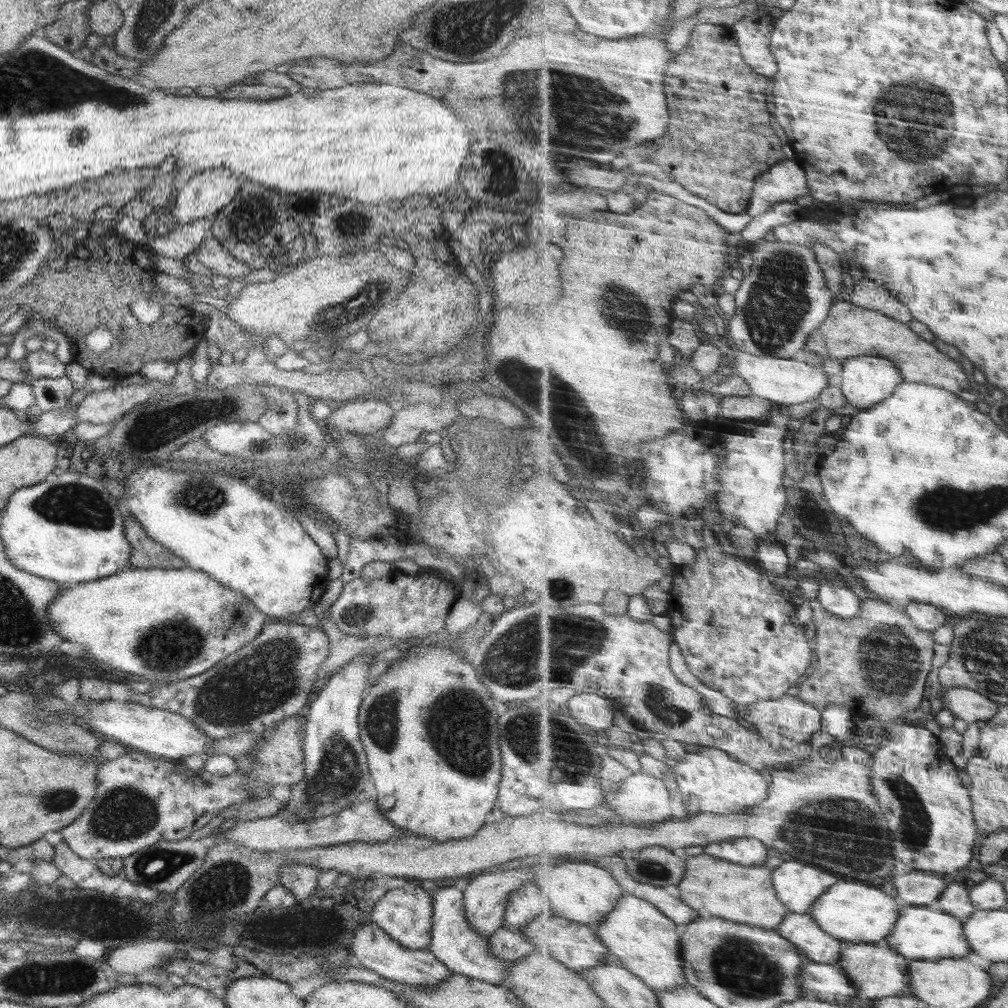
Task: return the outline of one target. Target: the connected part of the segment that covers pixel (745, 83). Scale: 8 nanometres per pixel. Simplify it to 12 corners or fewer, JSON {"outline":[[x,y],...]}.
{"outline":[[698,26],[652,162],[724,212],[788,160],[770,77]]}

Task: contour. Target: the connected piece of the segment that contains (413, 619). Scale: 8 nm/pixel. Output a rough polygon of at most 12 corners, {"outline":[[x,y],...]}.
{"outline":[[440,570],[345,583],[326,616],[366,638],[444,630],[460,594]]}

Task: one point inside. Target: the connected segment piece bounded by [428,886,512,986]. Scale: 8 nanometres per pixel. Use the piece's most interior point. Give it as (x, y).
(454, 943)

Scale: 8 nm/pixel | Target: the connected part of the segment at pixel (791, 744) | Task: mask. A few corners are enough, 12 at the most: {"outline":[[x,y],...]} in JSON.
{"outline":[[786,695],[747,716],[776,750],[796,752],[823,728],[823,712]]}

